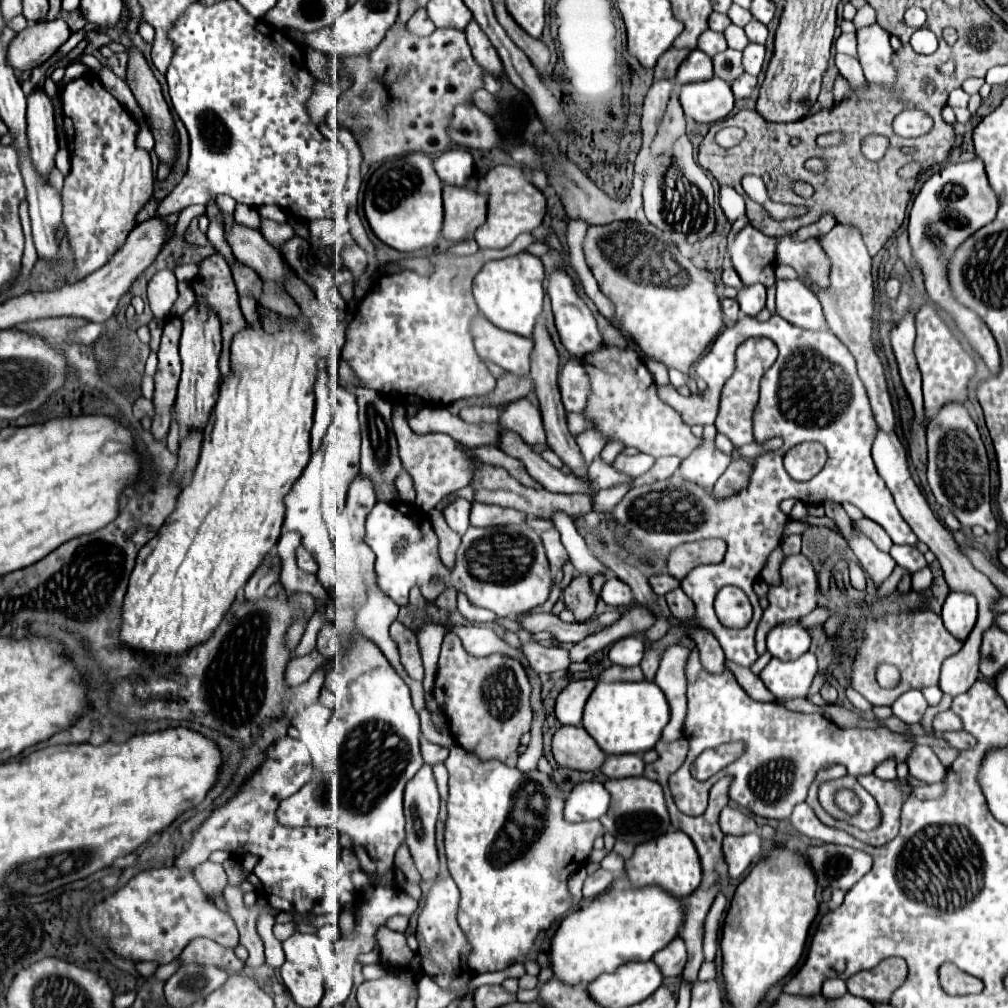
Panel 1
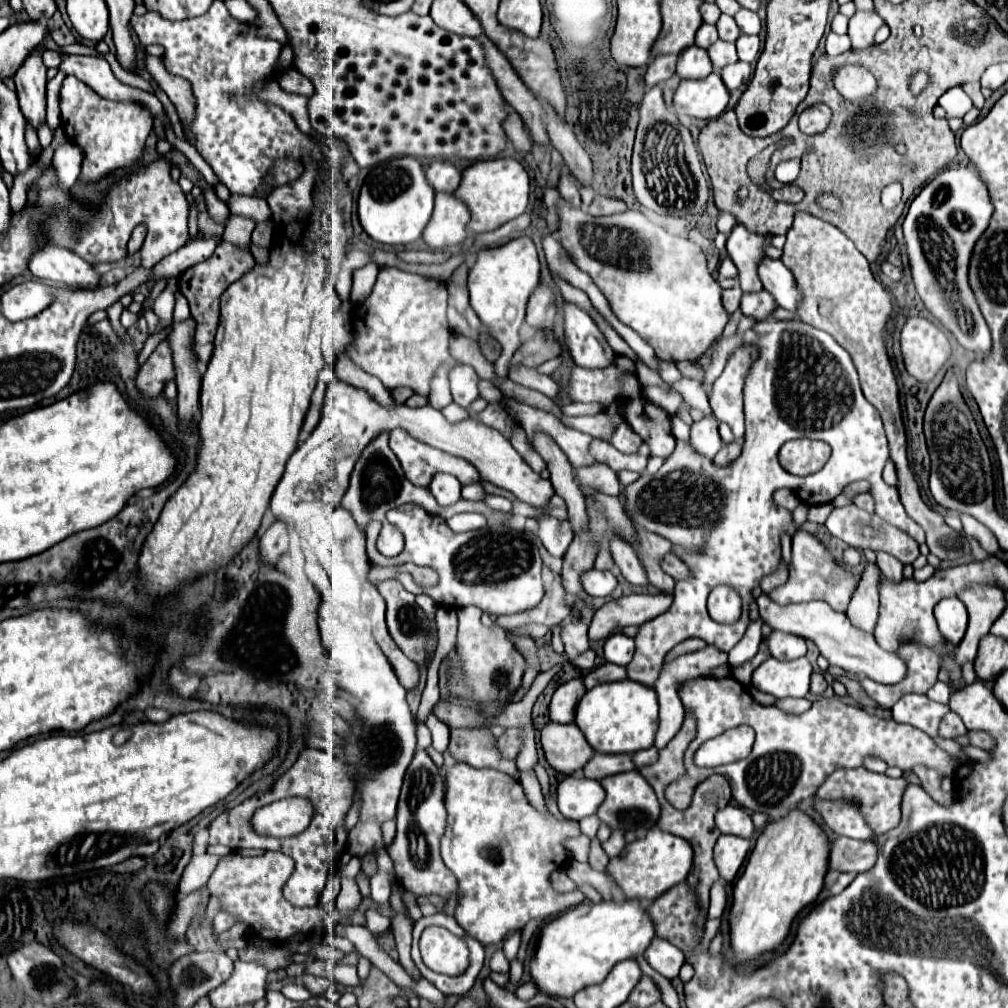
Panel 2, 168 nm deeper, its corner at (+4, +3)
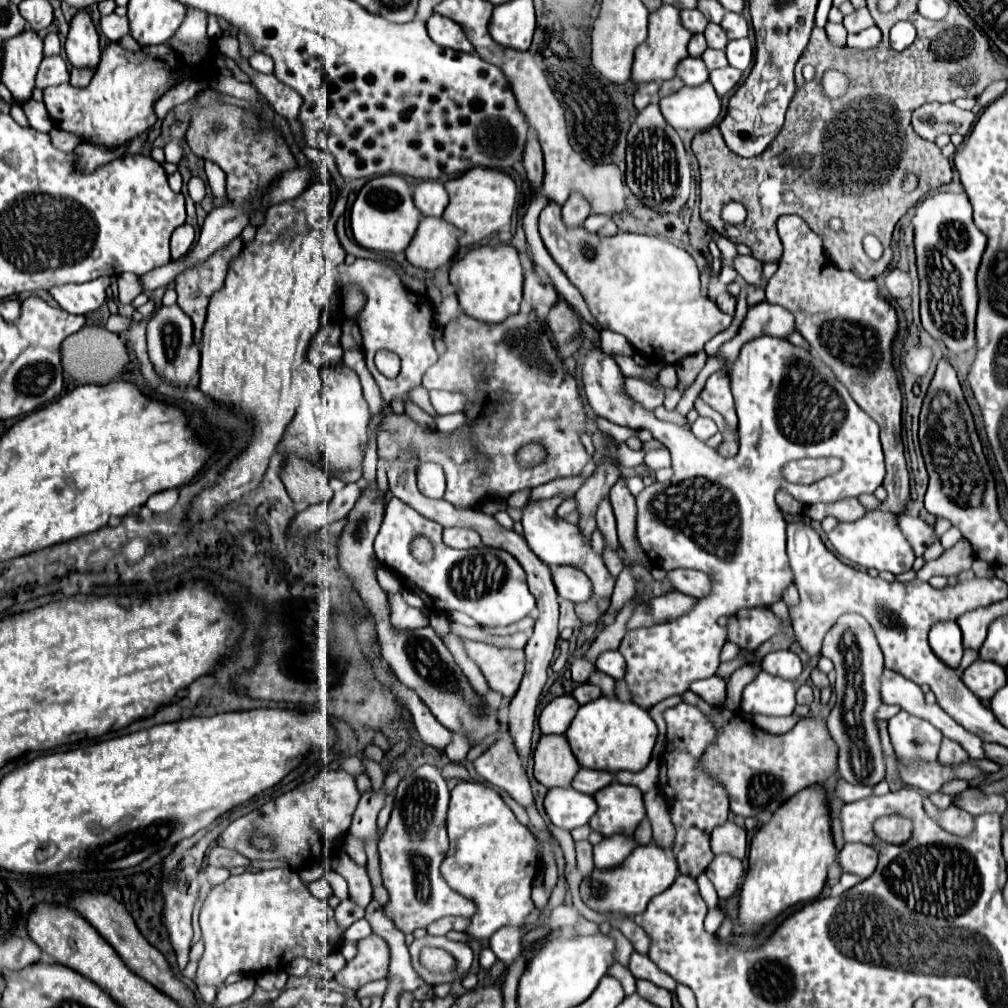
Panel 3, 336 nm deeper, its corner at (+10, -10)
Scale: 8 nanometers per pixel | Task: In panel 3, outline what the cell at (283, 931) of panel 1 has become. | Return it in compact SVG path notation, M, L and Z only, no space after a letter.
M291 868L229 876L229 880L213 886L207 894L199 924L205 952L193 980L195 986L221 988L233 972L251 974L285 966L289 976L304 977L312 966L310 960L317 962L343 944L343 932L335 924L334 909L327 900L315 898Z

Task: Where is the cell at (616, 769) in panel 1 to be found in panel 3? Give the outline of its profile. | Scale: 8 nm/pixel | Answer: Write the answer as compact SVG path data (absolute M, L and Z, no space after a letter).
M581 768L577 776L573 778L573 788L583 792L583 794L595 794L601 788L605 788L609 782L613 782L613 774L607 770L589 770Z

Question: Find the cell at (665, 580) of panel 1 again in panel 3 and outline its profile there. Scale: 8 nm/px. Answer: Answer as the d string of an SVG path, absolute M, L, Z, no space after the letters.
M603 500L599 510L597 510L597 526L605 538L605 544L611 546L611 550L617 554L619 550L619 540L617 540L617 530L615 530L615 516L611 510L609 500Z

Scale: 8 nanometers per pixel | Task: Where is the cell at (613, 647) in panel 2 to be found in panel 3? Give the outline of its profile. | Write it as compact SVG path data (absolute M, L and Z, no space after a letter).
M613 650L613 652L603 652L603 654L597 658L595 666L597 666L597 670L609 674L609 676L615 678L615 680L619 680L619 678L625 676L625 660L623 660L621 652L617 652L617 650Z

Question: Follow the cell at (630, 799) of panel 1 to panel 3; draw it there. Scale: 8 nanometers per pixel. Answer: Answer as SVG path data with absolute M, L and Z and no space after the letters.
M613 782L597 792L595 800L599 810L593 814L589 826L603 836L633 836L641 820L647 816L643 792L635 786Z

